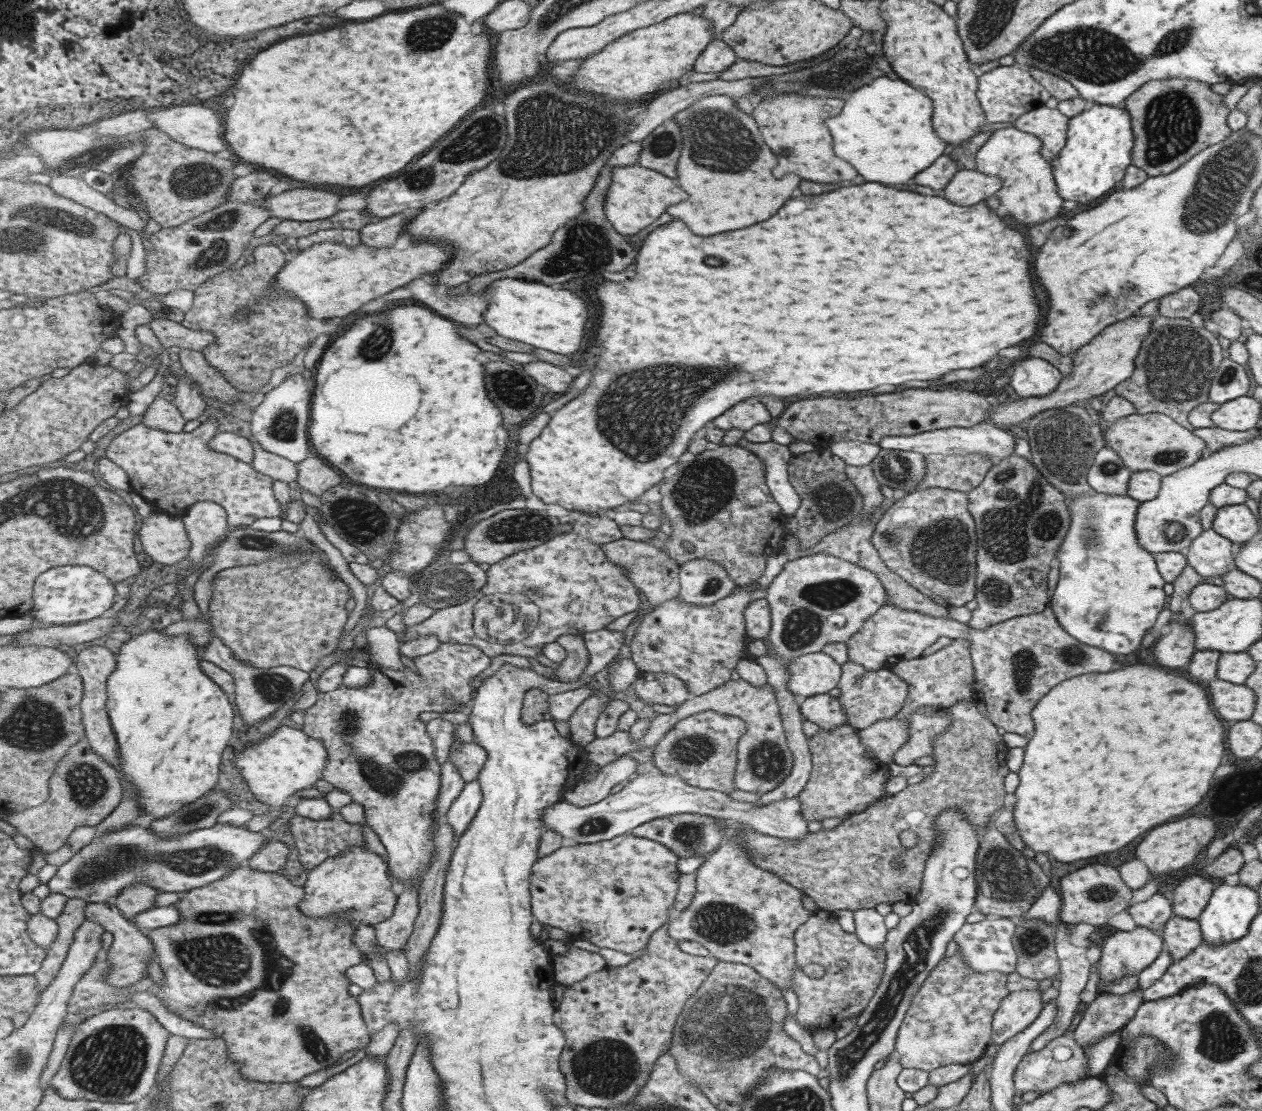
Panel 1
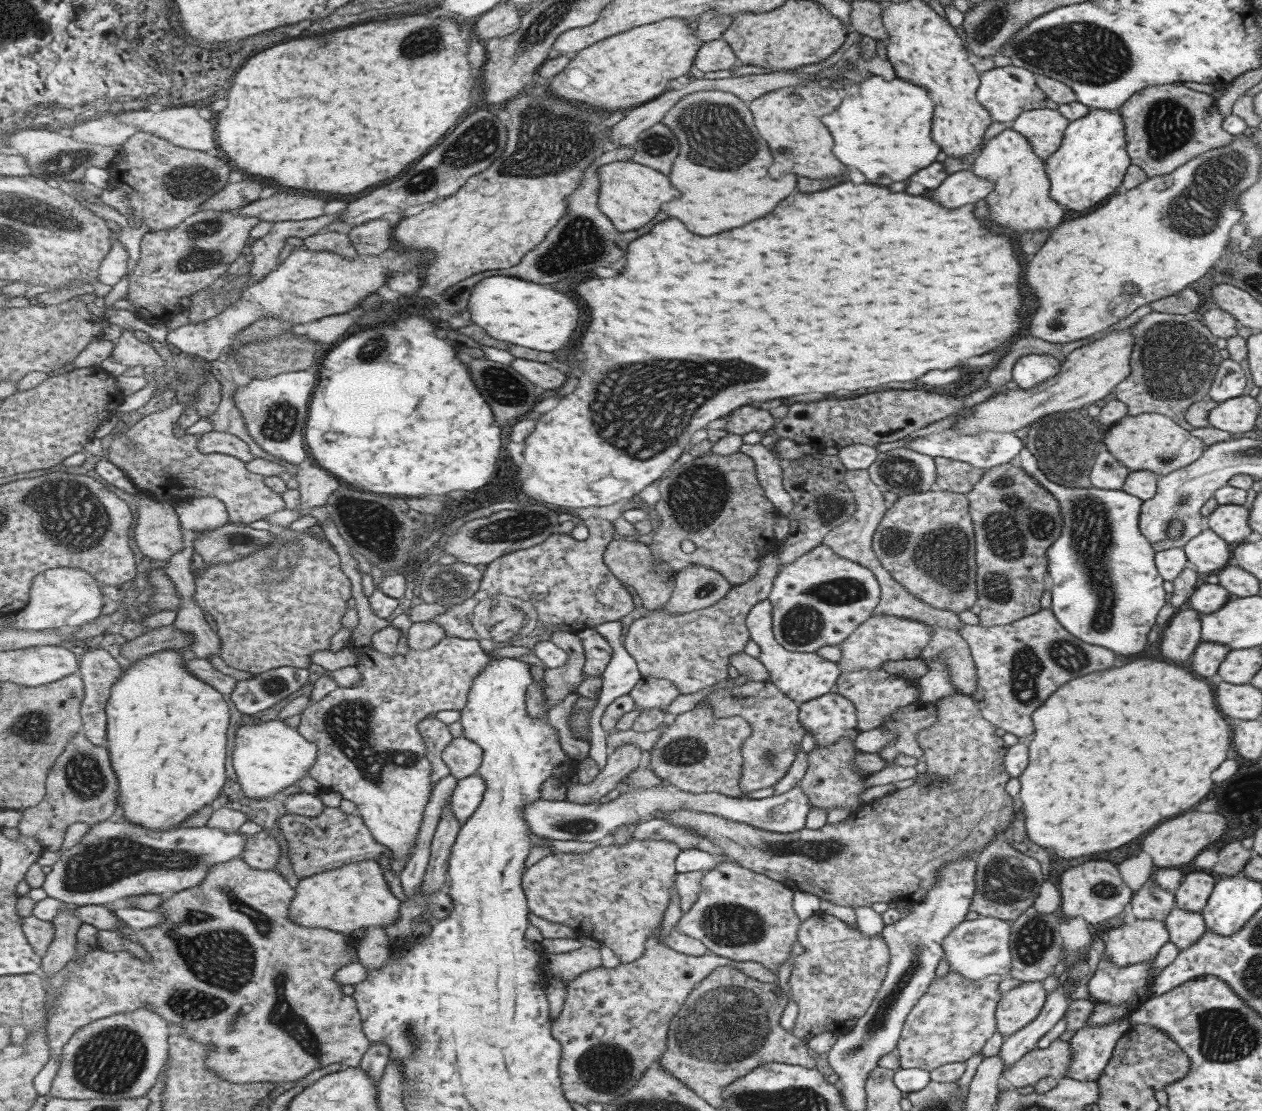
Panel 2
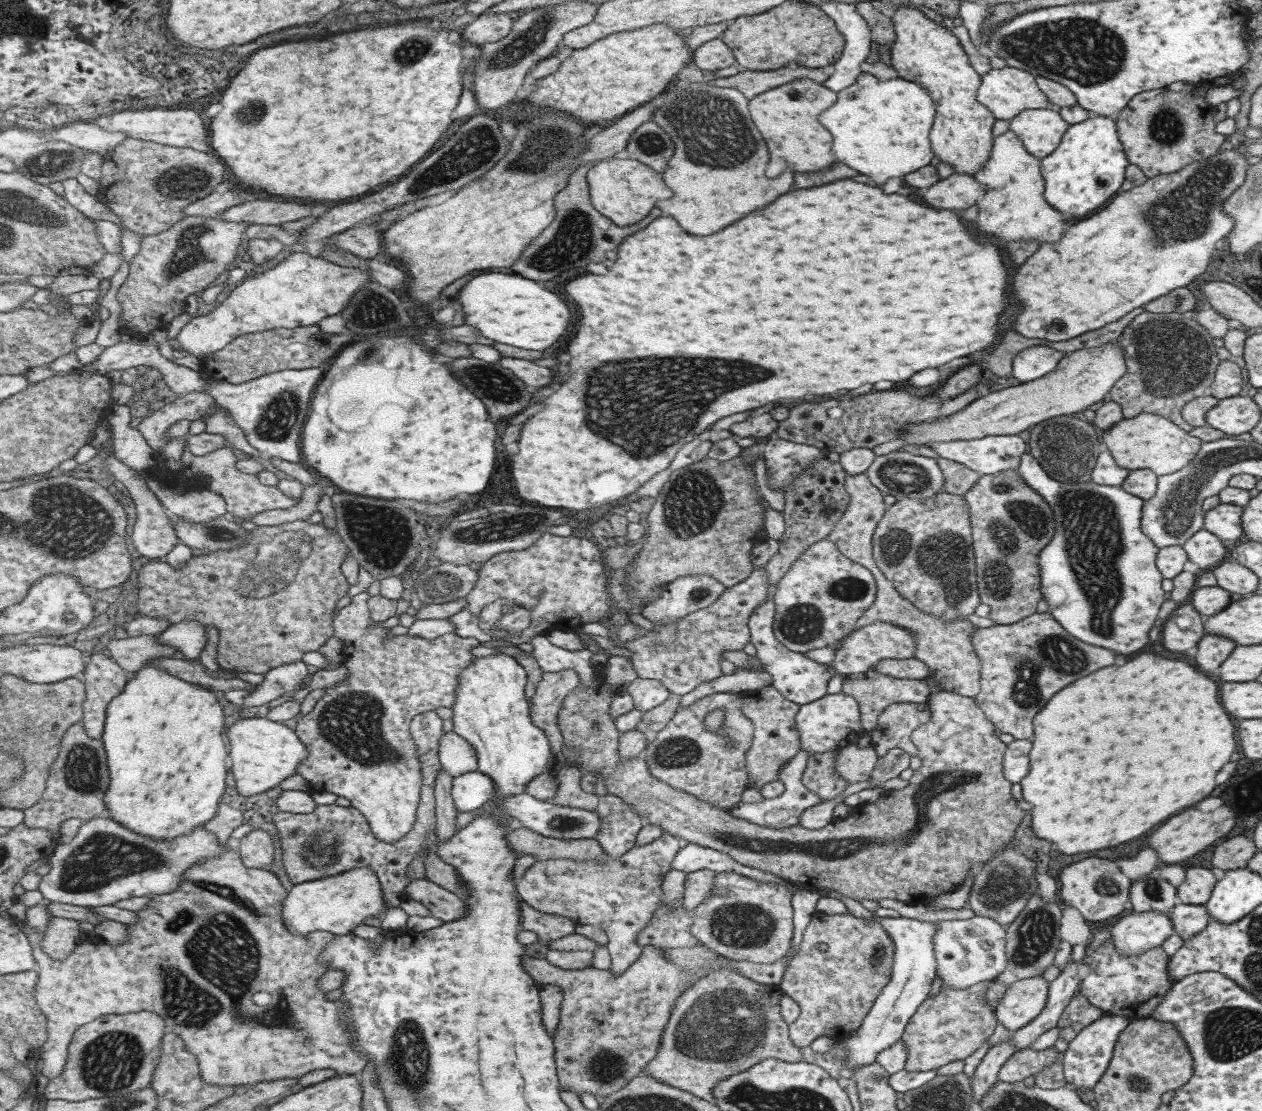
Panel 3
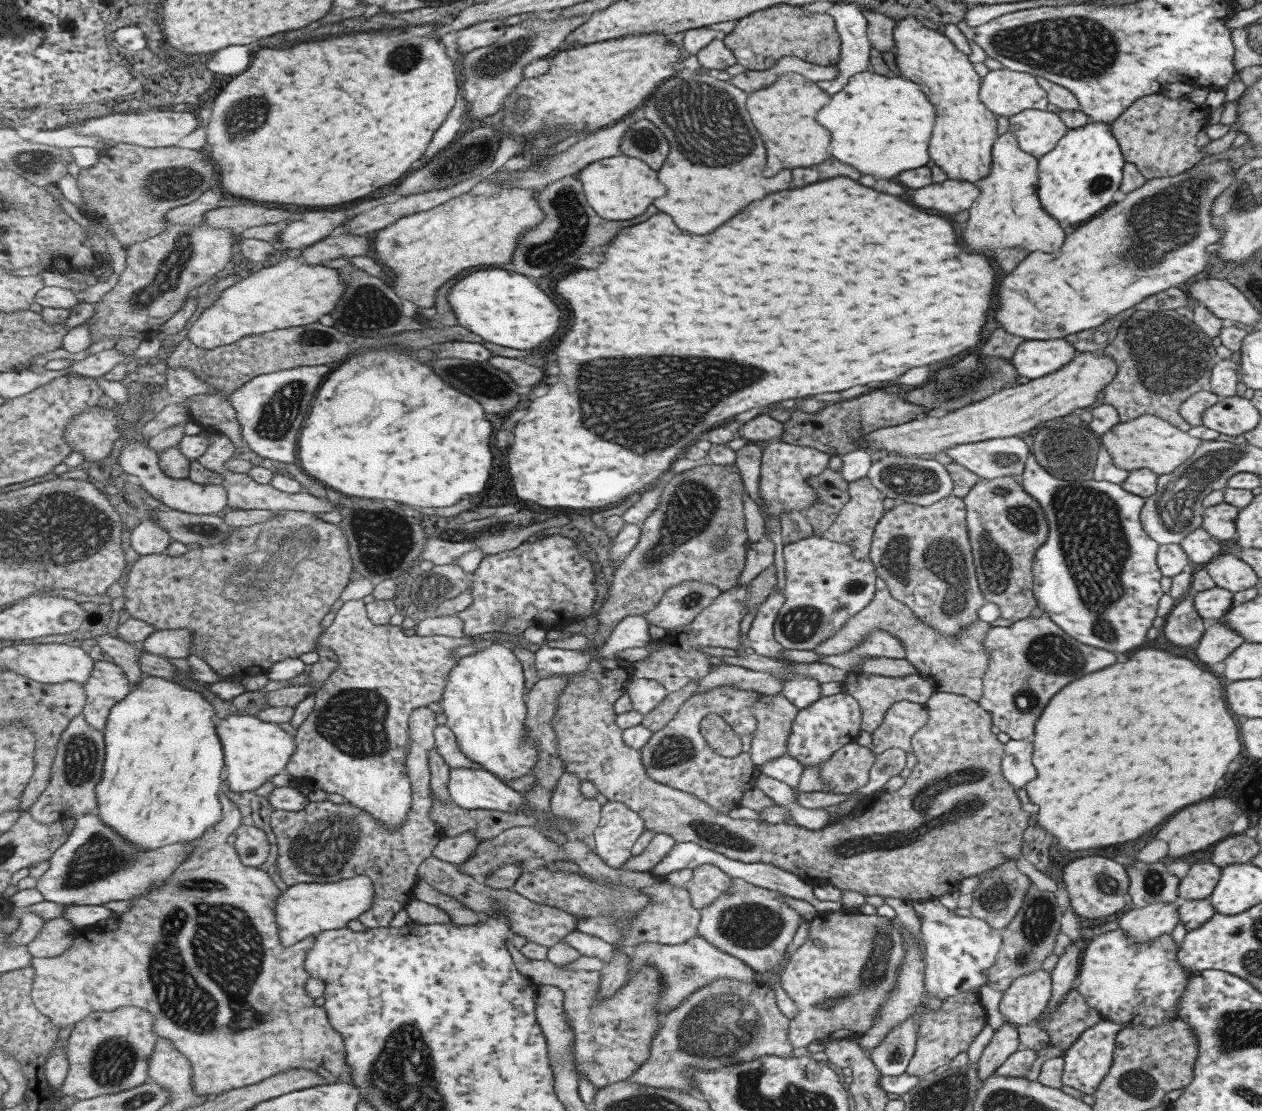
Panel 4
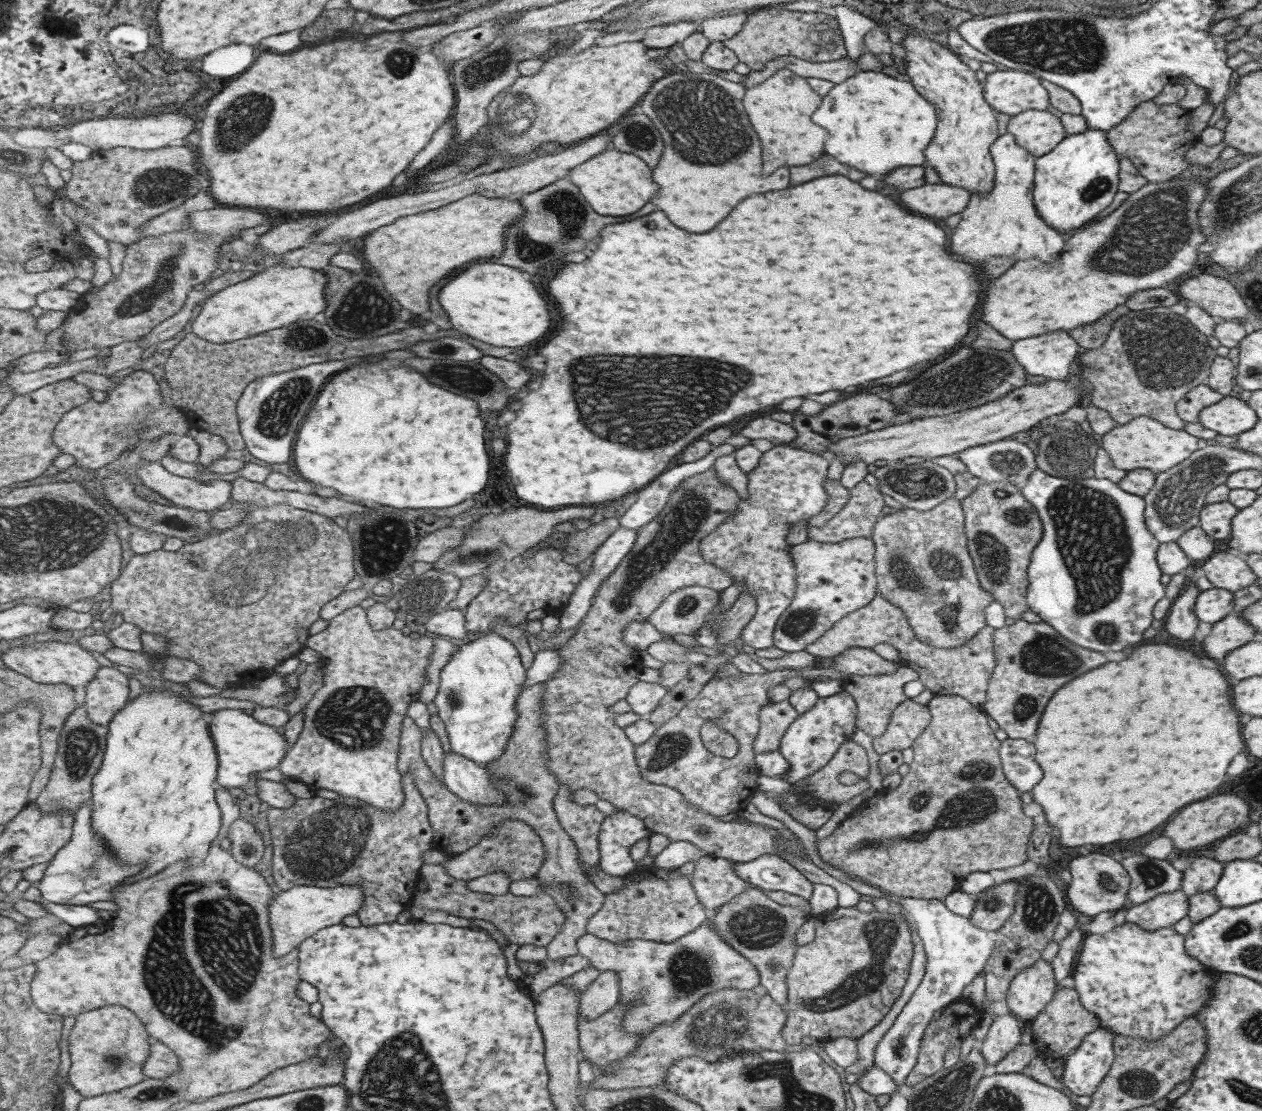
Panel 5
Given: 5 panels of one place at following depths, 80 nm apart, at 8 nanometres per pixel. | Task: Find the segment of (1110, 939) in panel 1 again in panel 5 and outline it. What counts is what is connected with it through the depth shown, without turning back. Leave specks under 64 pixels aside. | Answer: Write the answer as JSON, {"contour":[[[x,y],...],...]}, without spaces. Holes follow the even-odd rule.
{"contour":[[[1177,888],[1134,905],[1125,912],[1125,923],[1139,925],[1143,930],[1154,931],[1171,927],[1187,914],[1188,896]]]}

